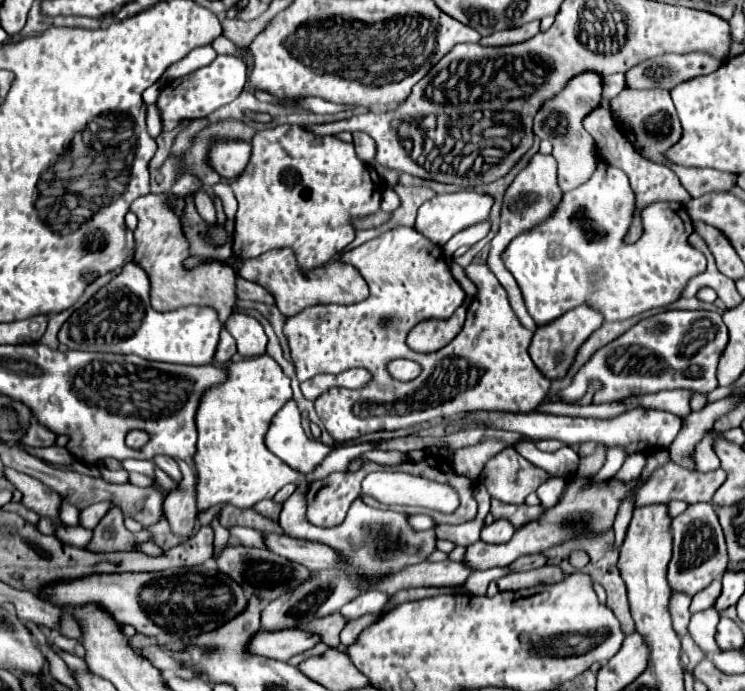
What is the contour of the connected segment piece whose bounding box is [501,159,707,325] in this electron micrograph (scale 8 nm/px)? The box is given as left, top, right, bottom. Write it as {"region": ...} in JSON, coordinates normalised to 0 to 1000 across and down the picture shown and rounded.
{"region":[[[804,230],[791,262],[785,262],[780,271],[769,276],[756,279],[750,297],[729,323],[691,340],[683,349],[683,355],[672,366],[672,375],[683,395],[691,401],[702,424],[707,450],[721,470],[732,470],[777,441],[796,444],[812,459],[812,465],[836,465],[850,456],[858,456],[860,450],[868,450],[871,444],[903,438],[911,430],[919,410],[930,398],[946,392],[946,369],[922,352],[922,337],[930,337],[930,323],[922,311],[922,302],[914,294],[885,291],[870,297],[860,307],[866,337],[855,350],[844,355],[836,349],[836,343],[842,340],[850,323],[850,311],[852,279],[844,268],[842,253],[834,245],[820,242],[815,233]]]}

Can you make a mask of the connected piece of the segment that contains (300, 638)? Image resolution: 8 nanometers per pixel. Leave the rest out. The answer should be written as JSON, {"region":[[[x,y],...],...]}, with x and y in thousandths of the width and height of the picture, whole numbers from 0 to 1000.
{"region":[[[380,910],[380,913],[348,913],[337,925],[337,942],[358,948],[364,954],[388,957],[391,951],[415,942],[428,931],[428,919],[404,910]]]}

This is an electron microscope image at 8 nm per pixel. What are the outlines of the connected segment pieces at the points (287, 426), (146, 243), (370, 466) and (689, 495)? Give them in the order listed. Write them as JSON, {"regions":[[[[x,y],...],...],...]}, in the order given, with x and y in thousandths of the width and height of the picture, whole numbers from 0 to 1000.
{"regions":[[[[393,577],[385,580],[366,603],[364,618],[356,630],[356,641],[372,661],[407,685],[417,685],[420,679],[426,679],[431,667],[455,647],[436,644],[407,627],[404,601]]],[[[195,282],[176,294],[176,305],[187,314],[187,326],[181,331],[181,369],[179,378],[197,395],[203,410],[203,441],[211,450],[232,450],[251,441],[267,441],[267,444],[286,444],[291,450],[291,459],[297,467],[305,465],[317,440],[315,395],[307,384],[299,384],[294,378],[278,378],[259,389],[248,386],[248,375],[254,372],[251,346],[246,343],[243,323],[238,317],[238,308],[230,297],[235,282]]],[[[487,664],[479,682],[463,679],[426,693],[415,702],[409,716],[412,725],[412,754],[426,763],[452,763],[460,757],[463,742],[474,722],[485,713],[485,696],[493,685],[517,679],[501,667]]],[[[895,670],[885,676],[871,696],[855,711],[852,731],[868,728],[895,728],[901,722],[914,722],[919,728],[954,725],[957,713],[968,705],[976,685],[970,679],[938,685],[906,676],[906,670]]]]}

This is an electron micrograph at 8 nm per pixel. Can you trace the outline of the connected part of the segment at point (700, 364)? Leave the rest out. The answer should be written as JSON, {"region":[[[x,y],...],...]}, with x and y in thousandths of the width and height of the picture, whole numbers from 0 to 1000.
{"region":[[[887,450],[860,462],[826,493],[801,505],[772,540],[766,557],[756,563],[756,580],[780,577],[793,548],[804,548],[809,563],[799,569],[801,583],[839,577],[842,572],[882,569],[890,563],[930,563],[952,569],[962,560],[960,534],[976,499],[976,473],[960,450]]]}

